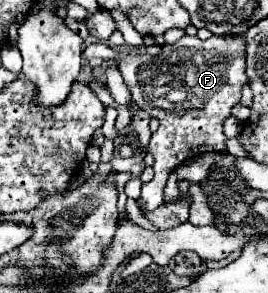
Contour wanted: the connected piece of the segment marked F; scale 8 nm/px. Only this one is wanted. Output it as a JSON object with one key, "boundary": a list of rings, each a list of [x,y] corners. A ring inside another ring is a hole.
{"boundary":[[[185,35],[173,45],[163,45],[157,57],[149,57],[147,53],[117,55],[110,46],[96,42],[85,49],[85,57],[116,60],[131,91],[133,103],[147,111],[149,117],[155,117],[159,121],[159,129],[151,135],[147,149],[147,153],[155,157],[155,177],[151,183],[143,185],[141,193],[147,211],[153,211],[163,203],[163,189],[173,169],[197,155],[227,151],[223,121],[239,103],[243,85],[249,83],[249,77],[245,73],[245,41],[241,39],[241,35],[213,35],[207,41]]]}

